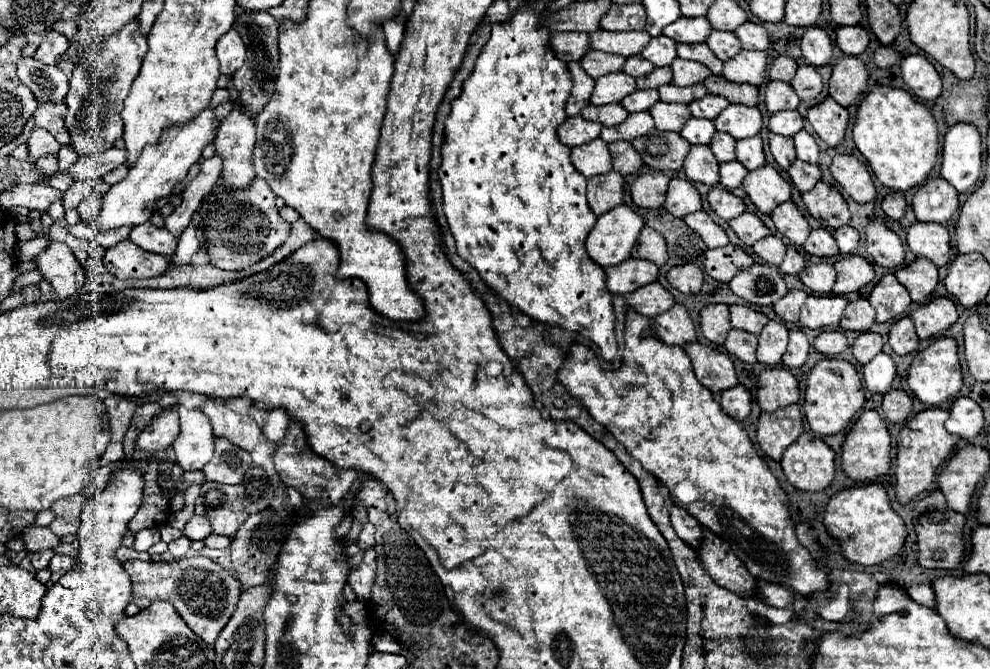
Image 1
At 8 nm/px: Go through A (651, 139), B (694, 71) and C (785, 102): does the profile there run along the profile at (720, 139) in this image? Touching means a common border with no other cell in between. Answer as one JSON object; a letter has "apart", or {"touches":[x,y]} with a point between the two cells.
{"A":"apart","B":"apart","C":"apart"}

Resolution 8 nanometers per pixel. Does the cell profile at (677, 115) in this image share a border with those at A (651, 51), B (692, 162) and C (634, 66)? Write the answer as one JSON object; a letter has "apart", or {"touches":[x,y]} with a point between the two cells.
{"A":"apart","B":"apart","C":"apart"}

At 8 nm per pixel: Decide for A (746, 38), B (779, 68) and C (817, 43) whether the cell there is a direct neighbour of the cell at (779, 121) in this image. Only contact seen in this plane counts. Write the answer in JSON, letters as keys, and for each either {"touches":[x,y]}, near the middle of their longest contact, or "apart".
{"A":"apart","B":"apart","C":"apart"}

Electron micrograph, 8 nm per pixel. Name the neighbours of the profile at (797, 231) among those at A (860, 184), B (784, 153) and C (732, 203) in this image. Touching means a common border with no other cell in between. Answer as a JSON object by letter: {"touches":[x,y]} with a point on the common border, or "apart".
{"A":"apart","B":"apart","C":"apart"}

